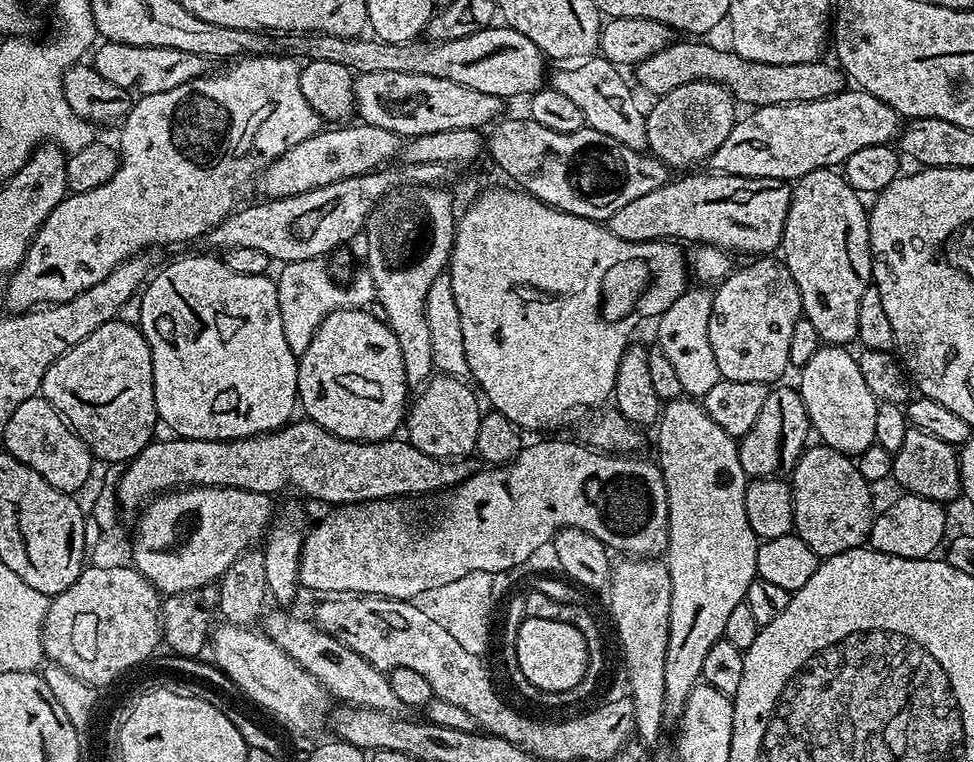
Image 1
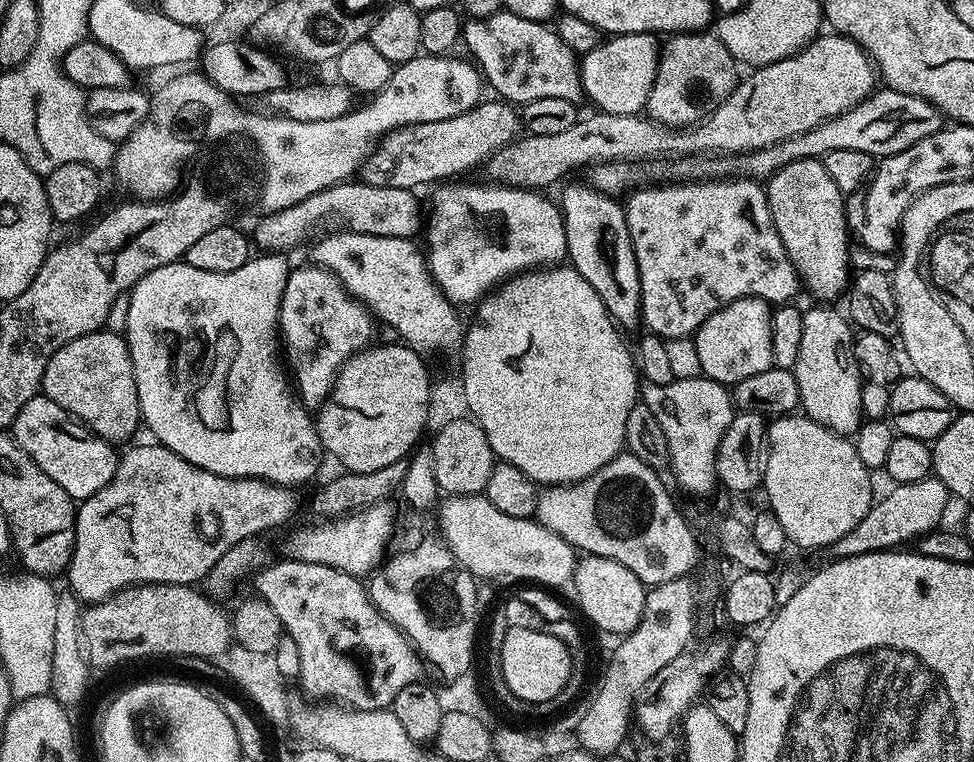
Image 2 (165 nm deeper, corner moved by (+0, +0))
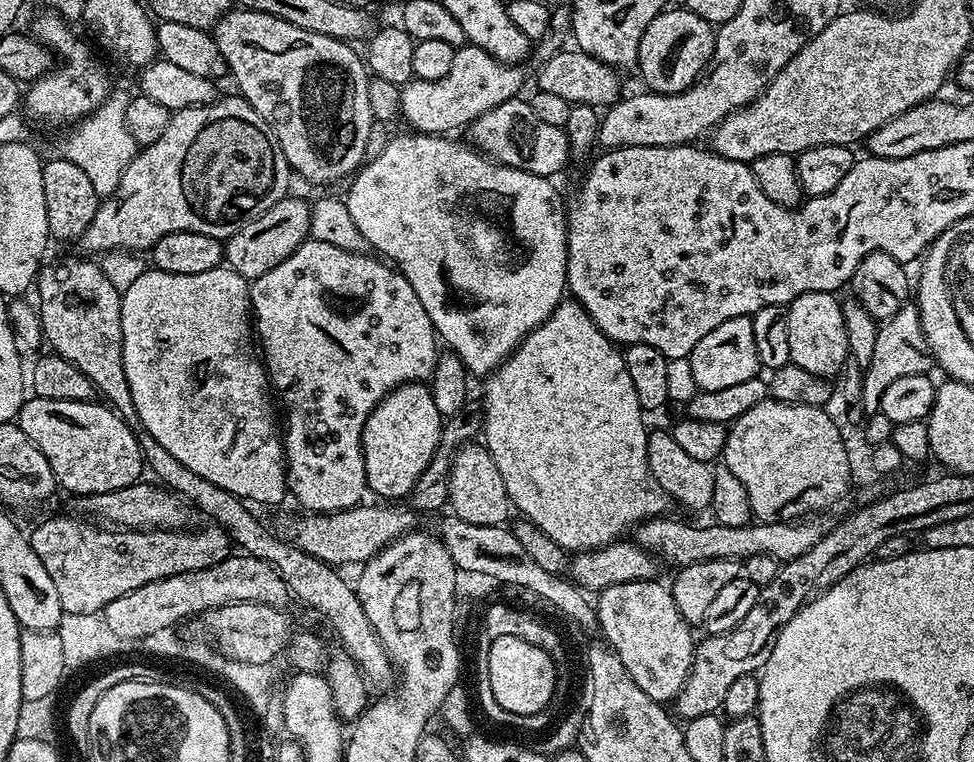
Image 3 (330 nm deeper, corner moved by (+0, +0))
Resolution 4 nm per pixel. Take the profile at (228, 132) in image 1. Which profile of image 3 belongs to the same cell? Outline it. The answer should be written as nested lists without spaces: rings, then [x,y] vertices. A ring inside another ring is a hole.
[[[465,43],[456,49],[450,74],[437,80],[413,78],[400,88],[399,115],[402,120],[404,116],[413,132],[452,134],[455,128],[467,129],[486,110],[494,110],[494,106],[502,106],[502,102],[521,95],[524,76],[520,71],[519,67],[506,65],[486,54],[486,50]]]

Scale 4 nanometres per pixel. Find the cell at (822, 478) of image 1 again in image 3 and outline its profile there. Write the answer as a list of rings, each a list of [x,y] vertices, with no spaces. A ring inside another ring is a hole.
[[[771,398],[764,399],[756,406],[751,406],[748,410],[746,410],[744,413],[742,413],[739,417],[737,417],[735,420],[733,420],[730,424],[730,427],[727,429],[726,435],[724,437],[724,451],[722,453],[722,464],[723,467],[728,468],[731,474],[734,474],[736,478],[739,479],[740,482],[742,482],[742,486],[746,488],[747,494],[749,494],[749,500],[750,504],[752,506],[752,515],[755,517],[757,521],[766,523],[766,524],[782,524],[785,522],[791,522],[794,520],[799,520],[801,518],[808,518],[811,517],[813,514],[820,514],[816,512],[824,512],[827,510],[827,508],[832,508],[835,506],[836,503],[839,502],[840,499],[843,498],[844,495],[848,492],[848,487],[853,487],[853,478],[852,478],[852,472],[851,472],[851,459],[847,457],[846,454],[846,446],[843,442],[843,434],[838,432],[838,427],[834,426],[834,423],[831,422],[830,418],[827,417],[825,414],[823,407],[815,408],[814,406],[806,406],[805,404],[789,404],[787,400],[774,400]]]

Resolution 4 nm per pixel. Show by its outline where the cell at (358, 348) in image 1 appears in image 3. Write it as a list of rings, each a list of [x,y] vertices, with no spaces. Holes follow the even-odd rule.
[[[427,383],[400,384],[384,396],[366,418],[362,432],[368,488],[388,502],[399,501],[399,496],[408,498],[439,445],[441,425],[442,417]]]

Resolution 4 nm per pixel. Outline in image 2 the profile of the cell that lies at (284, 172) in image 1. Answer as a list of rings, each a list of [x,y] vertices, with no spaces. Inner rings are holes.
[[[485,99],[476,107],[442,122],[407,124],[380,137],[358,169],[358,176],[370,186],[394,186],[419,189],[419,184],[435,185],[454,178],[458,172],[483,165],[498,150],[517,139],[522,132],[522,120],[513,105],[499,99]]]

